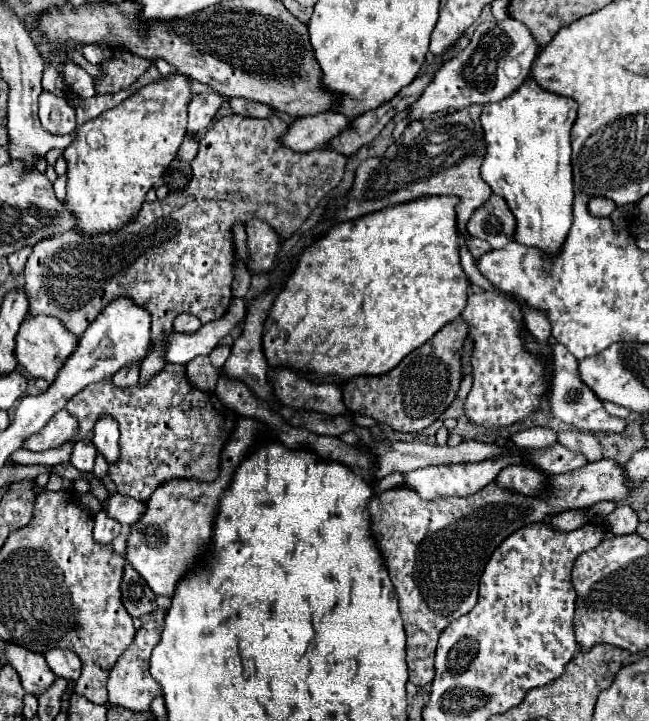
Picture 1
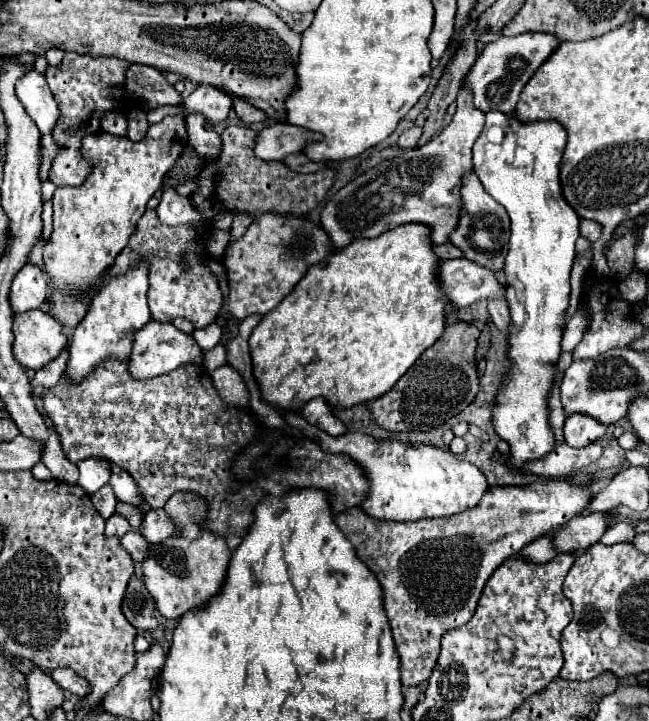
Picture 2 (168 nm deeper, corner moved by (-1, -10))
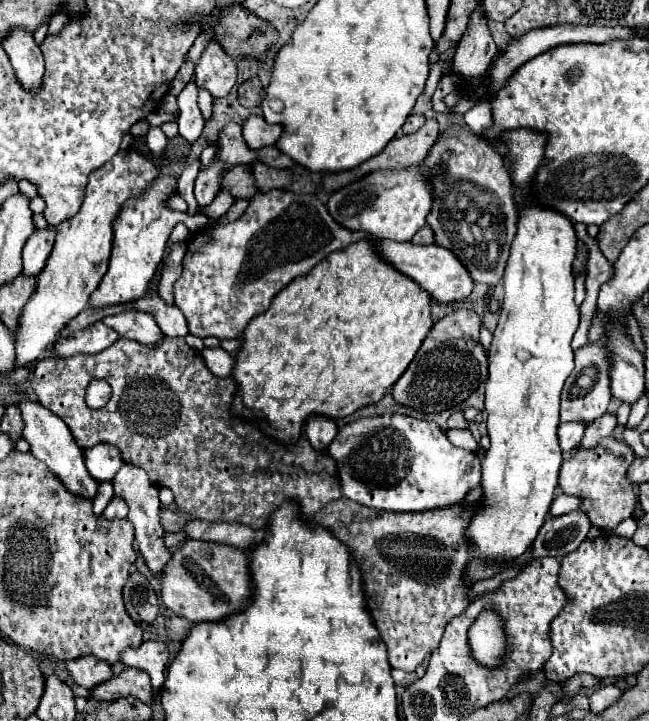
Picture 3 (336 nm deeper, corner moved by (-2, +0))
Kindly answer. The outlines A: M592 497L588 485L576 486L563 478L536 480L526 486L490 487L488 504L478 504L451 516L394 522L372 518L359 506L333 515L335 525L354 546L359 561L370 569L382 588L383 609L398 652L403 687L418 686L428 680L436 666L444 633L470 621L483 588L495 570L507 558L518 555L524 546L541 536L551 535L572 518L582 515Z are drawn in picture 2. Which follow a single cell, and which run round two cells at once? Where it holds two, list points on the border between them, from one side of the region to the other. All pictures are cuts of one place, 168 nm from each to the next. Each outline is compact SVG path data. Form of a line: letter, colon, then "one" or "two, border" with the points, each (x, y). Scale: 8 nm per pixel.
A: one

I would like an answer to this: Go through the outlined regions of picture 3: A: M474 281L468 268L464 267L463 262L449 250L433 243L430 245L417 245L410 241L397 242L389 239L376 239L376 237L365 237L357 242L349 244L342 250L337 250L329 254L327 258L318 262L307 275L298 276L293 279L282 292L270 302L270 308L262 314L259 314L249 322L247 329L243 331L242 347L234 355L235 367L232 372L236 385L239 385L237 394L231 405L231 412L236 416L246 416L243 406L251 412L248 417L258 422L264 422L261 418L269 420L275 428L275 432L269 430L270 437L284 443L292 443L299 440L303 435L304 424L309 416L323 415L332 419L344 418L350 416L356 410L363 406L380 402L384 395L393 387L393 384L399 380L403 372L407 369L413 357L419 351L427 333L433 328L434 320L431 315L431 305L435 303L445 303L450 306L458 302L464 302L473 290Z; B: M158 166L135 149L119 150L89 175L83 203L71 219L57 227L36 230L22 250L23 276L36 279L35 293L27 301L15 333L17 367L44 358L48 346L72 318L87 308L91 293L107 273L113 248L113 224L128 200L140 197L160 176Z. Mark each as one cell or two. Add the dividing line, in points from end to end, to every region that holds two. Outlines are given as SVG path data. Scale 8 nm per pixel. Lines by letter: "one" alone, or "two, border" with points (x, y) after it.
A: two, border (377, 240), (375, 242), (382, 257), (400, 272), (408, 275), (434, 301)
B: two, border (56, 227), (51, 251), (44, 263), (44, 267), (36, 278)

